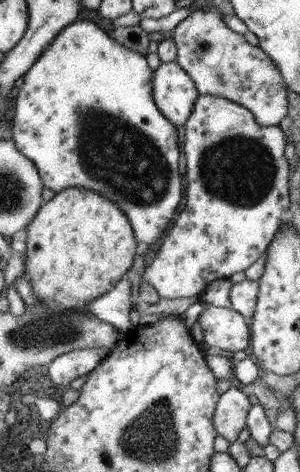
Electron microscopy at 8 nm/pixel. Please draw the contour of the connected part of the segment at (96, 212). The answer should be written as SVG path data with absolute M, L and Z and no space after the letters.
M68 187L62 193L55 193L40 208L39 215L27 227L26 247L23 257L25 271L31 277L32 291L41 300L39 305L48 307L54 313L87 312L88 303L106 295L132 267L136 238L127 214L110 199L88 189Z

